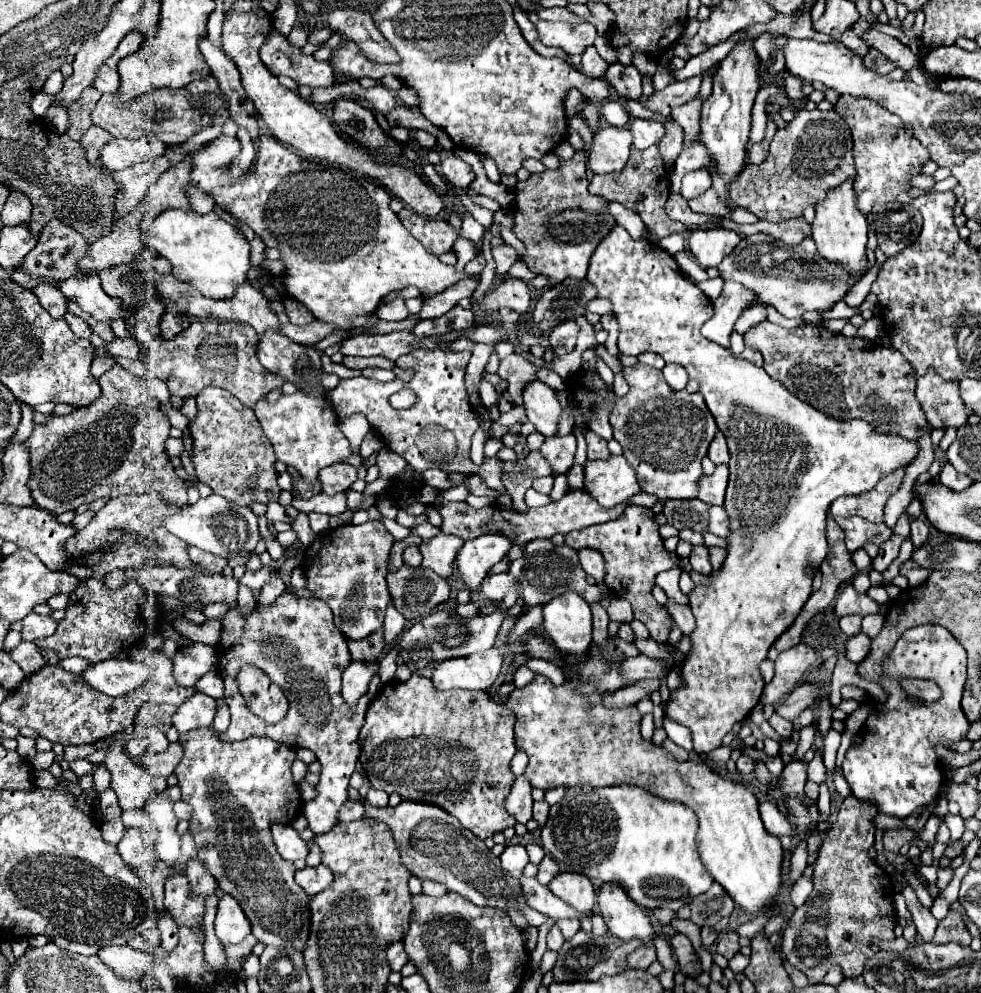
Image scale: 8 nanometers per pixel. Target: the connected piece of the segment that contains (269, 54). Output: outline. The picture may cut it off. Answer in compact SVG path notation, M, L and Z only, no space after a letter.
M274 26L260 48L260 58L274 76L290 76L296 84L306 84L310 88L334 84L334 70L328 60L318 62L314 56L306 56L302 48L290 44Z

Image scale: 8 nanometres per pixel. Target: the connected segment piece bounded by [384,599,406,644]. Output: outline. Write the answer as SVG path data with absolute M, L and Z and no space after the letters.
M390 600L388 609L386 610L386 620L384 620L384 638L386 638L386 644L390 644L394 638L398 638L398 634L404 630L404 616L400 616L396 612L393 600Z

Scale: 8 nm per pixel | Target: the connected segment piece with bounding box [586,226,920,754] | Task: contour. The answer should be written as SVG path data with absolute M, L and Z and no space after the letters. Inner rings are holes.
M614 226L612 232L600 242L600 246L596 248L596 252L592 254L592 260L590 260L590 268L588 268L588 276L586 276L598 290L598 296L600 298L608 298L612 304L614 304L614 316L618 318L618 324L620 324L620 336L618 336L618 350L624 352L624 354L632 354L632 356L638 356L642 352L654 352L654 354L660 354L666 362L678 362L682 364L690 378L698 380L700 382L700 392L704 394L704 400L720 428L720 432L728 438L728 448L730 448L730 480L728 480L728 488L726 488L726 512L730 516L730 530L732 534L726 538L728 540L728 556L726 556L726 562L722 566L720 572L714 572L712 574L712 582L708 586L696 586L692 592L690 592L690 608L694 612L694 618L696 618L696 630L690 634L690 640L692 640L692 646L694 650L686 656L684 664L682 664L682 678L684 678L684 686L676 692L670 692L670 702L668 702L668 708L666 708L666 716L670 716L672 720L688 726L692 730L692 738L694 738L694 750L698 754L708 754L716 748L722 746L722 738L732 730L732 726L740 720L744 720L750 710L758 704L760 700L760 694L762 694L762 688L764 688L764 680L762 680L762 674L760 674L760 662L766 660L768 656L768 648L774 644L774 640L790 628L790 624L796 620L798 612L802 610L802 606L806 604L806 600L810 598L812 594L812 578L806 576L806 566L814 566L818 568L824 560L824 556L828 554L828 542L826 542L826 516L828 516L828 508L830 504L840 498L840 496L856 496L856 494L864 494L868 490L872 490L876 486L876 482L888 474L892 474L894 470L898 468L906 468L920 452L920 446L918 442L912 442L908 438L900 438L896 434L880 434L872 428L872 424L864 422L864 420L852 420L852 422L840 422L836 418L828 418L826 414L820 414L820 410L816 410L814 406L808 406L804 404L800 398L796 398L796 394L792 394L782 382L770 378L766 374L764 368L758 368L754 366L752 362L740 358L740 356L734 356L728 348L722 348L722 346L716 346L714 342L706 340L702 334L700 334L700 326L712 318L712 302L710 298L692 282L684 280L682 276L682 270L680 266L676 264L676 260L662 248L654 246L652 242L636 242L630 238L630 234L622 228L622 226Z

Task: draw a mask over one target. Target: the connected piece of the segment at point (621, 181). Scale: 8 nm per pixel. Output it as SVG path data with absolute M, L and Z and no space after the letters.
M652 146L648 150L632 148L624 170L618 170L616 174L604 174L604 176L596 174L590 180L590 192L608 198L608 202L620 202L622 206L638 212L640 218L644 220L646 228L650 232L654 232L658 238L686 230L686 226L682 222L670 220L664 212L664 204L668 200L668 172L666 172L664 164L660 162L658 146Z

